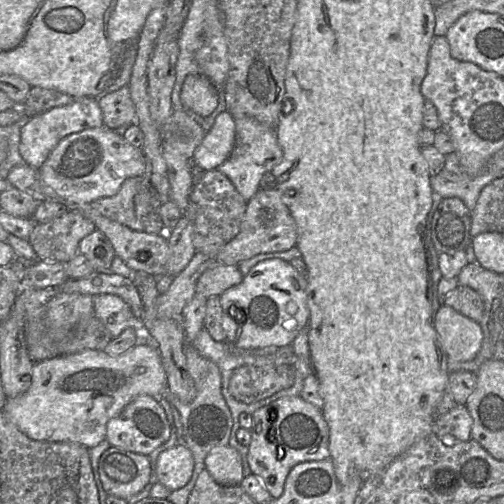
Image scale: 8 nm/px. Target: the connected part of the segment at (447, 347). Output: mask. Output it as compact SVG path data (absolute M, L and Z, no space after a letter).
M450 306L439 307L435 329L447 356L457 362L473 360L481 349L483 331L479 323Z

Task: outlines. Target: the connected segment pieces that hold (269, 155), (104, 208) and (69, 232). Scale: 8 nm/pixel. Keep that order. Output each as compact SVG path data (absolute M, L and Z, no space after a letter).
M251 117L234 118L235 145L229 157L216 169L232 182L244 200L249 201L260 189L260 179L264 173L270 172L282 159L282 150L277 140L277 127L267 126Z
M136 176L127 178L114 196L99 198L90 205L113 221L132 230L143 231L144 218L150 213L159 213L162 204L147 178Z
M80 211L37 222L27 241L39 260L68 262L79 251L80 241L96 229Z

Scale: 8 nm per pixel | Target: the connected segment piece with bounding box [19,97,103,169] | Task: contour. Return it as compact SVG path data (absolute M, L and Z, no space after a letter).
M95 97L75 99L67 105L53 107L24 120L20 126L19 152L24 163L39 169L63 138L72 133L102 126L103 116L98 99Z

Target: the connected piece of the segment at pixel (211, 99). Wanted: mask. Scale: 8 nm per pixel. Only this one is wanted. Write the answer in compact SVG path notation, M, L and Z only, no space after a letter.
M190 73L182 84L180 98L185 108L207 117L218 105L219 92L204 74Z

